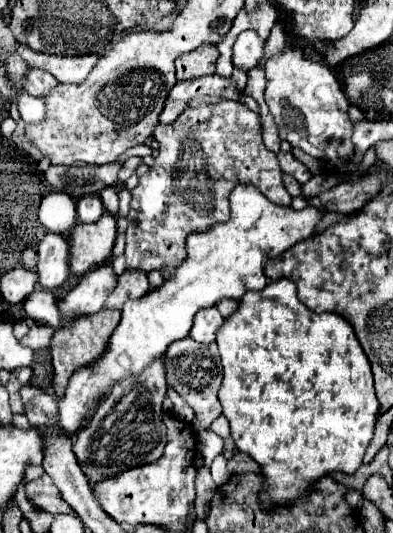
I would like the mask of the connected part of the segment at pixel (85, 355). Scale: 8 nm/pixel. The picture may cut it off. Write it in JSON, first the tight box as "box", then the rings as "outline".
{"box":[50,310,120,398],"outline":[[[100,310],[98,314],[92,316],[82,316],[74,322],[70,322],[70,326],[64,330],[56,330],[52,344],[50,344],[50,356],[52,356],[52,366],[54,366],[54,378],[52,378],[52,388],[54,388],[54,396],[62,398],[68,378],[70,374],[74,374],[78,368],[90,366],[92,362],[96,362],[96,358],[100,358],[100,352],[106,350],[108,340],[112,336],[112,332],[116,330],[120,322],[120,312],[118,310]]]}

